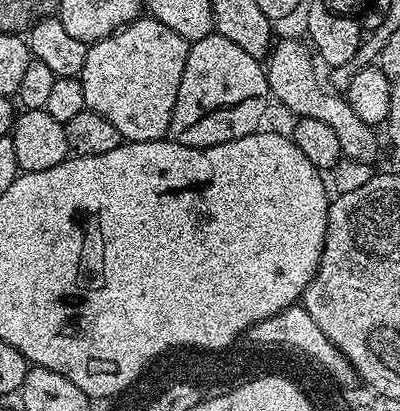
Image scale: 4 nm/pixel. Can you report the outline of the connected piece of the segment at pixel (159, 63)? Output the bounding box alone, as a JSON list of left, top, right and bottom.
[80,17,190,143]

